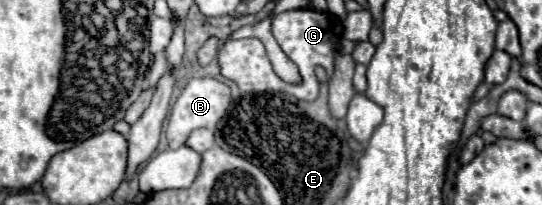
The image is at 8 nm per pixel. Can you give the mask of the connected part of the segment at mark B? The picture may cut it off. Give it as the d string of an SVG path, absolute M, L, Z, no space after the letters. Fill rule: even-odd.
M214 77L190 79L188 85L182 89L180 97L176 99L176 103L172 107L172 113L170 113L170 121L168 121L168 129L166 129L170 149L182 147L194 129L206 127L206 129L214 131L218 121L228 111L230 101L232 101L232 95L230 95L230 87L226 83L222 83L222 81L214 79Z

